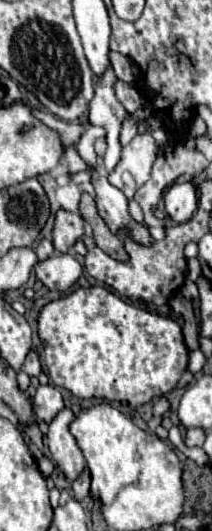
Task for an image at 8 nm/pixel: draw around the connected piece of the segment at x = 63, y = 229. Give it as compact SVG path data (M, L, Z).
M59 210L53 228L53 244L57 252L69 252L75 242L85 234L85 222L79 214Z

